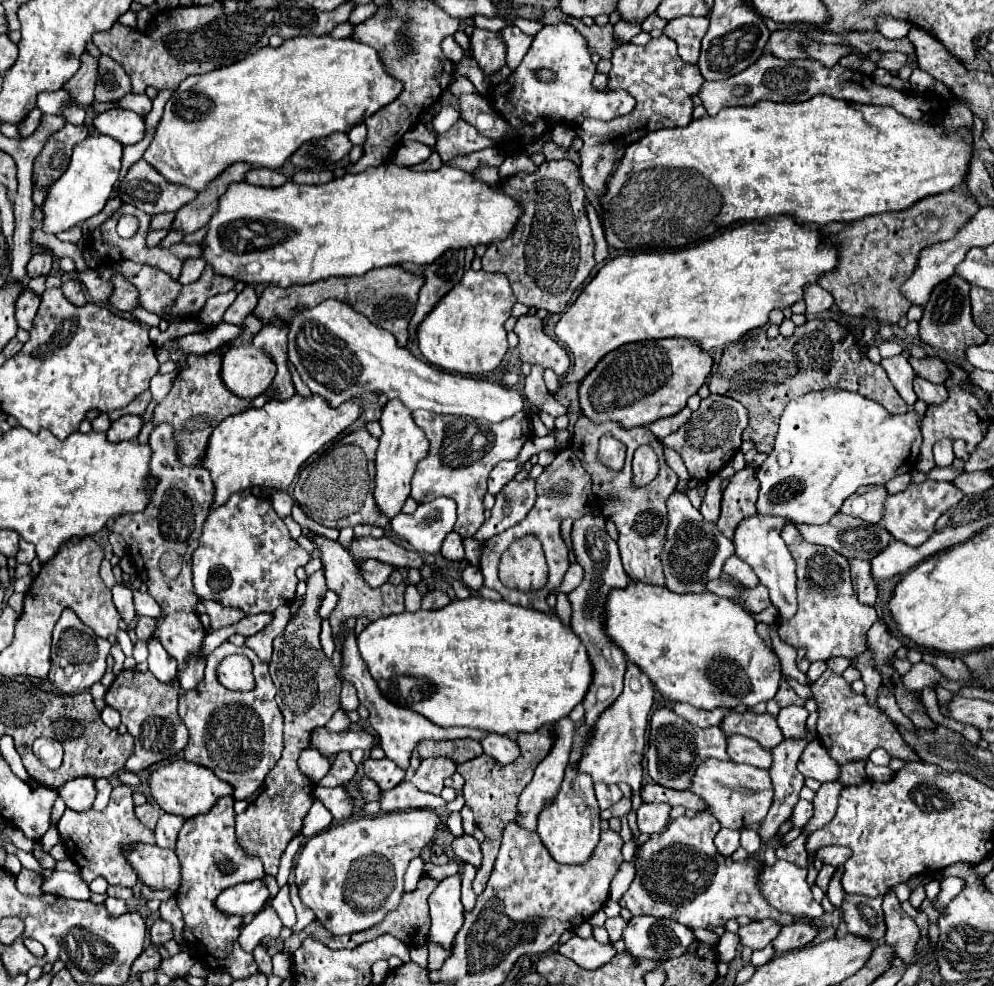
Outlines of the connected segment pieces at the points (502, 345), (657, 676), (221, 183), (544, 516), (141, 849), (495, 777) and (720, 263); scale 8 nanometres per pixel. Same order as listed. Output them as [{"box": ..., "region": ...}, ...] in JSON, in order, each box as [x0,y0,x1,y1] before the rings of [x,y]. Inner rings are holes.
[{"box":[417,270,517,374],"region":[[[467,270],[461,282],[437,302],[437,310],[417,328],[417,342],[421,354],[437,368],[457,374],[485,374],[499,366],[507,352],[505,320],[517,300],[505,274],[491,274],[485,270]]]},{"box":[605,582,781,710],"region":[[[629,582],[621,590],[609,592],[605,604],[605,634],[639,666],[653,686],[671,702],[687,702],[695,708],[733,710],[743,704],[747,708],[771,700],[781,682],[781,666],[771,648],[755,632],[753,616],[729,598],[711,592],[673,594],[665,586],[649,586],[645,582]]]},{"box":[171,162,253,234],"region":[[[245,162],[233,164],[227,170],[223,170],[213,182],[209,182],[209,186],[205,190],[201,190],[197,194],[197,198],[193,202],[189,202],[185,208],[177,210],[175,220],[171,222],[171,230],[181,230],[183,234],[191,234],[199,228],[203,228],[211,214],[217,208],[217,198],[225,192],[225,188],[231,182],[241,182],[245,180],[245,172],[251,170],[253,166],[247,166]]]},{"box":[481,448,595,614],"region":[[[563,448],[557,452],[555,460],[541,472],[541,476],[535,480],[535,488],[537,488],[537,502],[535,506],[531,508],[531,512],[525,516],[523,522],[519,522],[517,526],[493,536],[491,540],[487,540],[483,544],[483,556],[481,556],[481,574],[485,578],[485,586],[487,588],[493,588],[497,590],[505,602],[509,604],[517,604],[517,606],[523,606],[523,608],[531,608],[531,610],[537,610],[537,612],[545,612],[545,614],[555,614],[549,606],[547,606],[547,596],[557,588],[561,586],[563,582],[563,576],[569,568],[569,560],[567,560],[567,546],[565,542],[561,540],[561,522],[565,518],[571,518],[571,520],[579,520],[583,518],[585,514],[593,514],[595,512],[595,498],[593,498],[593,492],[591,492],[591,478],[589,474],[583,470],[579,458],[573,454],[571,448]],[[533,534],[535,538],[539,538],[541,546],[543,546],[543,552],[545,558],[547,558],[547,564],[549,564],[549,582],[543,590],[539,592],[533,592],[533,594],[523,594],[519,590],[509,590],[501,584],[501,580],[497,578],[497,564],[499,564],[499,558],[501,554],[513,544],[513,540],[521,538],[521,536],[529,536]]]},{"box":[123,844,181,896],"region":[[[137,844],[123,850],[131,862],[139,880],[153,890],[171,890],[177,896],[181,888],[181,862],[171,848],[159,848],[157,844]]]},{"box":[457,726,551,894],"region":[[[541,726],[539,730],[531,732],[531,734],[521,734],[521,758],[517,758],[517,762],[501,766],[497,764],[493,758],[489,756],[477,756],[469,762],[463,762],[457,766],[457,772],[465,778],[465,786],[463,786],[463,798],[465,798],[465,806],[471,808],[473,816],[475,816],[475,824],[477,828],[485,834],[485,842],[481,844],[481,852],[483,852],[483,862],[477,868],[477,876],[473,880],[473,890],[477,894],[481,894],[481,890],[485,890],[485,882],[489,880],[489,874],[493,870],[493,862],[497,860],[497,850],[499,850],[499,842],[501,838],[497,836],[503,826],[511,820],[517,818],[517,802],[519,802],[519,794],[521,790],[525,790],[525,786],[531,782],[533,778],[533,770],[535,766],[549,754],[551,750],[551,726]]]},{"box":[555,216,837,382],"region":[[[779,216],[779,218],[771,218],[769,222],[747,222],[747,224],[741,224],[741,226],[735,226],[731,230],[725,230],[723,234],[699,244],[699,246],[693,246],[693,248],[687,248],[687,250],[679,250],[679,252],[663,252],[663,254],[621,254],[613,260],[609,260],[595,276],[593,280],[581,290],[581,294],[577,296],[577,300],[561,314],[557,326],[555,326],[555,336],[557,340],[561,340],[569,352],[573,354],[573,372],[565,376],[565,382],[581,382],[581,378],[595,368],[595,364],[605,356],[609,354],[611,350],[617,350],[619,346],[623,344],[631,344],[631,342],[639,342],[639,340],[659,340],[659,338],[689,338],[689,340],[695,340],[701,350],[709,352],[711,348],[717,348],[717,346],[725,346],[725,344],[731,344],[731,342],[737,342],[741,340],[747,332],[755,330],[755,328],[761,328],[763,324],[767,324],[767,318],[769,318],[769,312],[775,310],[775,308],[787,308],[791,304],[795,304],[797,300],[803,298],[803,286],[805,284],[811,284],[811,282],[817,282],[817,278],[823,274],[823,272],[829,272],[835,268],[837,264],[837,252],[835,250],[819,250],[819,234],[817,232],[811,232],[811,230],[805,230],[801,224],[797,224],[791,216]]]}]

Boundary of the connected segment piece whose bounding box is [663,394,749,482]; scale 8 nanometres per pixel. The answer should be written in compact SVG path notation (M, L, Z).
M711 394L709 398L701 400L699 410L695 410L691 414L689 422L685 422L685 426L681 426L681 430L663 438L663 444L667 448L679 452L689 474L703 482L703 480L709 480L711 476L715 476L739 452L741 434L747 428L747 422L749 422L749 414L737 400L733 400L729 396Z

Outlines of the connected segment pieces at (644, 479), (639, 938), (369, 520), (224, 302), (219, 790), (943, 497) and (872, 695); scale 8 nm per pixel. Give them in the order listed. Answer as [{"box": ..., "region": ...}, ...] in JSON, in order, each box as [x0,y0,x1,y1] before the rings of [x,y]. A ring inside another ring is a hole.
[{"box":[633,446,659,486],"region":[[[639,446],[633,456],[633,486],[647,486],[659,470],[657,454],[651,446]]]},{"box":[625,916,695,962],"region":[[[653,916],[631,918],[625,932],[625,952],[635,958],[651,958],[657,962],[679,958],[695,942],[693,930],[679,922]]]},{"box":[293,430,389,528],"region":[[[357,430],[325,448],[311,466],[303,468],[295,484],[293,498],[307,514],[307,518],[327,528],[355,528],[359,524],[385,528],[389,524],[389,518],[381,516],[381,510],[377,510],[377,504],[373,500],[375,450],[377,438],[371,436],[367,430]],[[353,446],[361,450],[353,450]]]},{"box":[199,290,237,328],"region":[[[231,290],[227,294],[217,294],[217,296],[213,296],[213,298],[207,300],[207,304],[203,306],[203,310],[199,314],[201,322],[205,324],[205,328],[207,326],[217,326],[217,324],[223,322],[223,314],[231,306],[231,302],[235,300],[235,296],[237,296],[237,292]]]},{"box":[147,760,233,818],"region":[[[175,760],[171,764],[157,768],[155,772],[151,772],[147,782],[149,782],[153,800],[161,810],[169,814],[179,814],[185,818],[193,818],[197,814],[207,812],[217,798],[233,792],[233,788],[227,782],[221,782],[217,776],[213,776],[211,770],[205,770],[205,766],[197,766],[185,760]]]},{"box":[881,482,963,546],"region":[[[923,482],[911,484],[907,490],[899,494],[891,494],[885,502],[885,518],[881,526],[891,532],[895,540],[901,540],[909,546],[921,546],[935,532],[935,522],[941,514],[945,514],[951,506],[955,506],[963,498],[961,490],[951,482]]]},{"box":[859,654,883,712],"region":[[[861,654],[859,656],[859,662],[861,662],[861,680],[865,682],[865,698],[867,698],[867,702],[873,706],[873,708],[877,708],[879,712],[883,712],[881,708],[879,708],[879,704],[877,704],[877,690],[879,690],[879,686],[881,686],[881,674],[879,674],[879,670],[875,670],[875,666],[873,666],[873,662],[871,662],[871,658],[865,658],[865,654]]]}]

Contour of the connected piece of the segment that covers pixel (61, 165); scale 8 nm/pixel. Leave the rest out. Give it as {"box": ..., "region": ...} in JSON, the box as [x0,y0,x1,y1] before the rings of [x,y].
{"box":[33,124,87,206],"region":[[[65,124],[59,132],[55,132],[49,138],[41,154],[35,158],[33,198],[37,206],[43,204],[53,182],[67,170],[73,146],[85,138],[87,138],[87,128],[75,124]]]}

